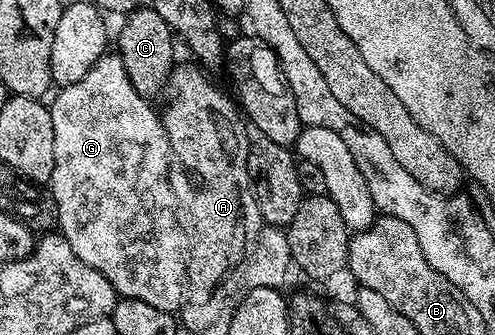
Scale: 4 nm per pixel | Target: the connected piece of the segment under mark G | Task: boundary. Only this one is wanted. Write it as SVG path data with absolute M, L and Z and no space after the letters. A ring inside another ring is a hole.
M108 51L103 57L86 71L83 79L78 83L63 86L60 93L53 101L50 101L52 110L52 122L54 123L54 175L50 182L50 200L56 205L56 223L61 237L74 247L74 255L82 259L82 263L90 263L94 271L106 275L106 279L116 288L121 298L129 301L141 301L150 303L150 307L158 307L158 311L166 311L175 314L184 303L184 295L188 284L188 259L186 256L186 242L184 233L176 219L176 196L172 193L170 179L168 178L168 136L164 130L164 123L159 112L152 110L153 102L149 98L138 95L134 91L134 83L126 75L126 67L122 63L119 52Z

